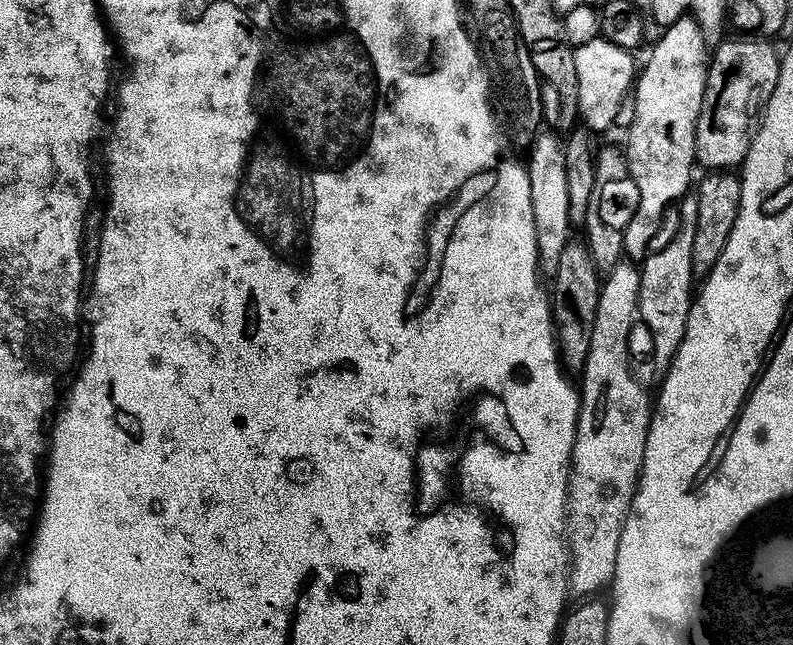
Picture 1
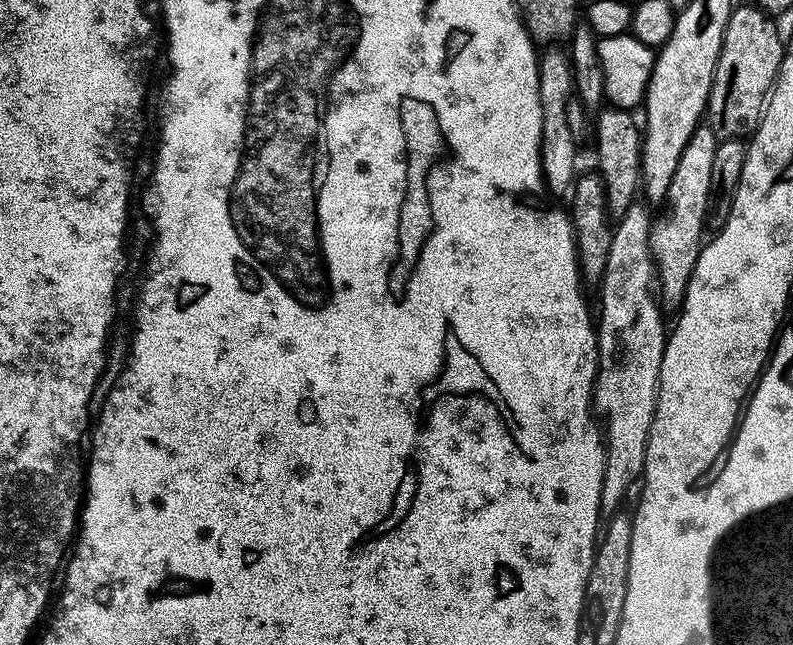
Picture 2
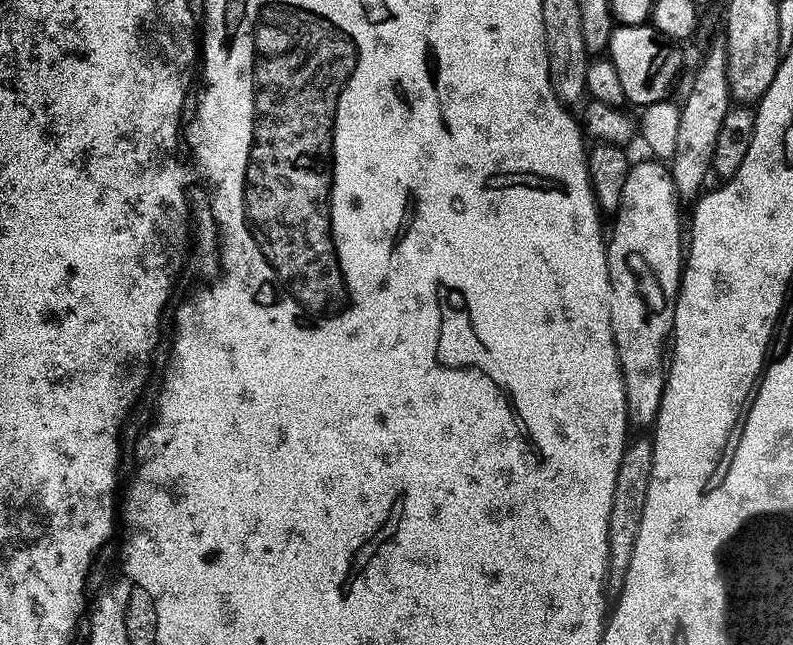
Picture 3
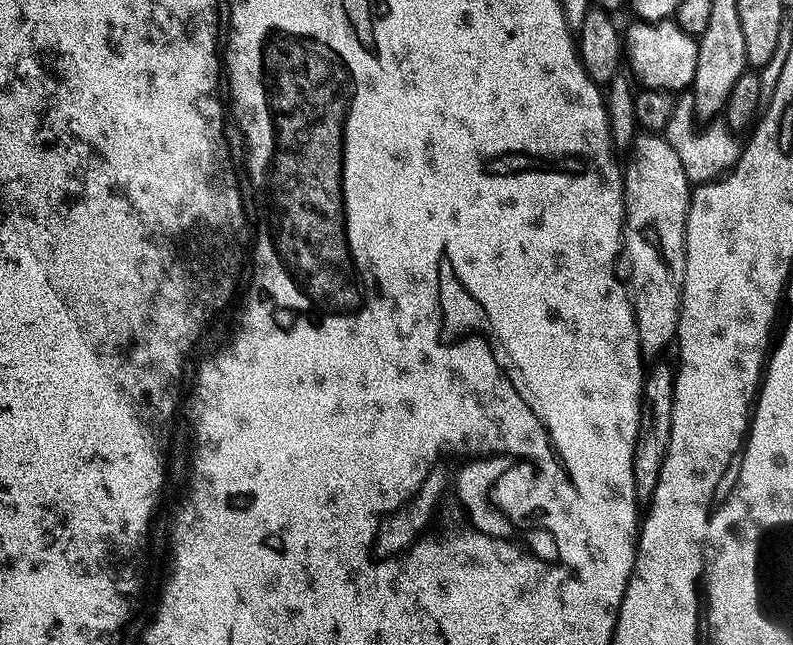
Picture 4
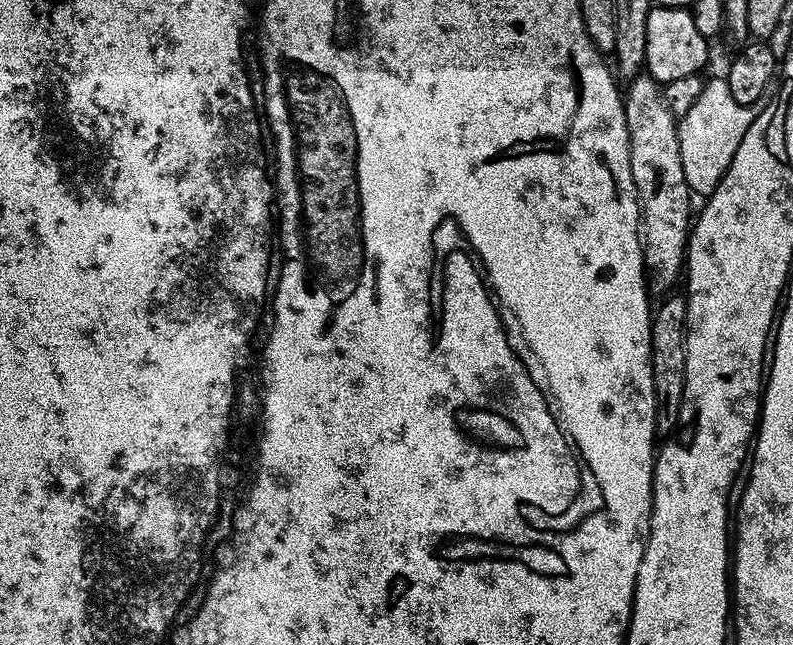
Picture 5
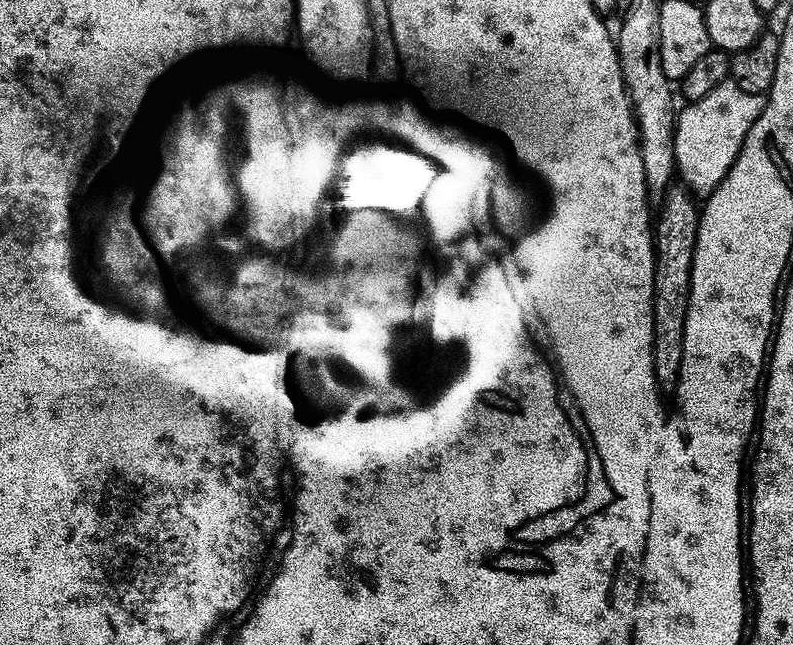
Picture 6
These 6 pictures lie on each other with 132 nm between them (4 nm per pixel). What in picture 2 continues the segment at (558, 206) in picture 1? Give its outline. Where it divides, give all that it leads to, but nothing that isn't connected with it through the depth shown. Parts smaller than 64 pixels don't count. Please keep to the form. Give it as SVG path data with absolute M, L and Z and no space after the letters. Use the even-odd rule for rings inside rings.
M548 46L538 56L538 102L542 106L542 138L540 157L544 171L544 183L553 197L567 197L576 183L576 148L578 142L566 123L566 106L573 99L572 62L563 47Z

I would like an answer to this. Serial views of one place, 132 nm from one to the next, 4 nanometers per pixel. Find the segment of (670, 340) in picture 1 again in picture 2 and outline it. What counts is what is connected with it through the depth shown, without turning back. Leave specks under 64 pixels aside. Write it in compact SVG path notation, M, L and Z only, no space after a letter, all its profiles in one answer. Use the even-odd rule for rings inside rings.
M712 126L698 127L694 130L694 134L690 134L690 142L686 142L686 150L682 150L682 158L678 158L674 178L670 178L670 190L666 197L668 209L665 210L661 220L657 219L653 223L650 230L652 259L656 265L655 279L658 281L658 300L665 309L676 310L683 304L690 274L694 274L694 266L698 262L700 249L706 240L704 220L706 224L710 201L714 196L712 179L714 178L714 150L717 143L718 132Z

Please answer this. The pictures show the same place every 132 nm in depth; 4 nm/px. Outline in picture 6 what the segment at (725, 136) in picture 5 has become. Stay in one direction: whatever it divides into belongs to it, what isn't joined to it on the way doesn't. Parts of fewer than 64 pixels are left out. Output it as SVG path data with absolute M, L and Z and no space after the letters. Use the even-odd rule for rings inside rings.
M726 79L722 86L710 90L706 98L698 98L693 104L685 103L679 109L674 134L676 170L681 180L697 197L706 198L719 186L722 178L734 166L742 150L742 142L750 126L759 118L766 100L758 94L746 94L742 86Z

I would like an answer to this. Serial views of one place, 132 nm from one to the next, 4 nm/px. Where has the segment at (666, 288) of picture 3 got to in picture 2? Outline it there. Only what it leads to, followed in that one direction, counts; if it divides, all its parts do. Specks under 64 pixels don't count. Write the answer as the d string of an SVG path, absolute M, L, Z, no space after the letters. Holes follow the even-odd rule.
M633 202L624 216L615 221L610 242L610 258L606 258L606 270L600 288L600 312L598 308L598 331L596 345L600 362L594 385L594 408L601 417L608 419L606 424L606 459L604 462L604 485L600 491L600 506L605 513L612 514L621 507L624 495L632 483L641 479L646 458L646 442L650 426L656 413L656 391L660 385L660 367L664 357L666 324L661 305L654 295L653 283L656 265L652 259L650 230L653 217L648 217L640 202Z

